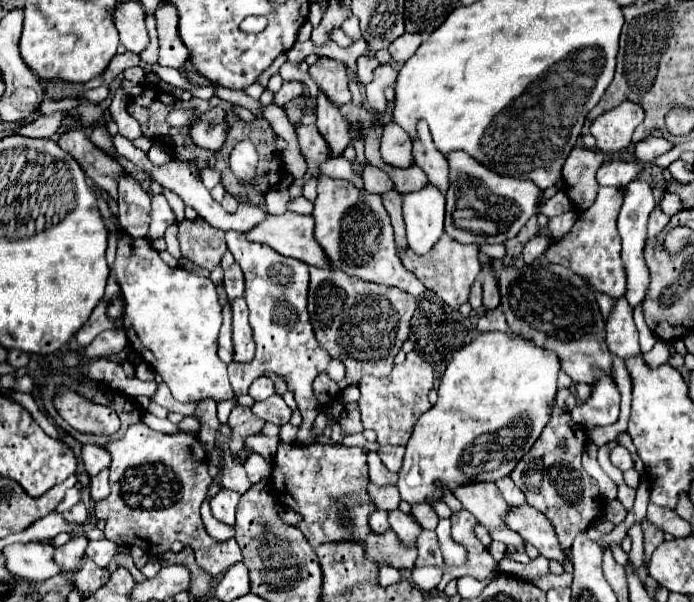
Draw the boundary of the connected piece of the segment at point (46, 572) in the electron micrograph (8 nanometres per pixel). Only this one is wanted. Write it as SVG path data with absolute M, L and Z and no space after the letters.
M14 543L6 551L6 567L12 575L44 581L62 571L52 555L54 547L50 543Z

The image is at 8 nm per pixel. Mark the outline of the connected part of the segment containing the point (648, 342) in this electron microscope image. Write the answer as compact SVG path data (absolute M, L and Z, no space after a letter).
M636 309L634 311L634 323L638 327L638 333L640 333L640 347L642 347L642 353L650 351L654 347L654 343L658 341L658 337L648 329L648 325L644 323L644 317L642 317L642 309Z

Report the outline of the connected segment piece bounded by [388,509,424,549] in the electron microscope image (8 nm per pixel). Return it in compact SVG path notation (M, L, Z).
M396 509L396 511L390 511L388 521L390 521L390 527L396 531L398 541L400 541L404 547L408 547L408 549L416 549L416 547L418 547L416 541L418 541L418 535L420 535L424 529L422 529L420 523L412 517L412 513L402 513L400 509Z

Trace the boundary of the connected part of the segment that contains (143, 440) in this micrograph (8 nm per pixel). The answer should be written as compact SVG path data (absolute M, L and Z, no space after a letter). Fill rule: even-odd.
M138 421L138 423L134 423L134 427L128 427L128 431L122 439L108 443L104 447L112 455L110 495L106 499L96 501L96 517L106 519L106 529L104 529L106 539L110 539L114 543L124 543L126 547L138 545L150 557L160 557L170 551L170 545L174 541L182 541L184 545L188 545L194 551L196 563L214 577L224 573L234 563L242 561L242 551L234 539L216 543L204 529L204 523L200 517L200 505L206 497L212 477L208 473L206 449L204 449L202 441L198 439L198 433L192 433L192 431L158 433L158 431L152 431L148 425L144 425L142 421Z

